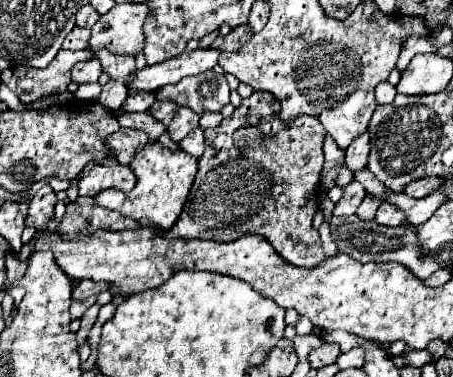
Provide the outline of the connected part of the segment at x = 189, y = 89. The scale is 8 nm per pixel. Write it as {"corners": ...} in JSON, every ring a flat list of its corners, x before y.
{"corners":[[207,70,199,76,183,78,183,82,175,86,163,86,163,90,155,92,159,100,173,100,179,106,189,106,197,114,203,112,221,112,225,104,229,104,229,84,225,76]]}

